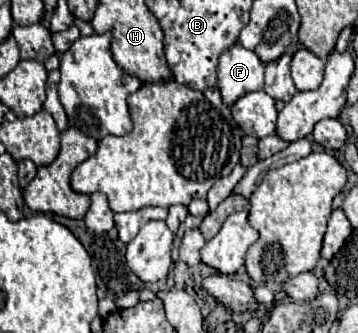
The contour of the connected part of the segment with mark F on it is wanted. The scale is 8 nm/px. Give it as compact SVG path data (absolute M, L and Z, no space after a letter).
M235 43L221 53L217 65L217 89L225 105L233 105L241 95L263 89L263 63L261 59Z

